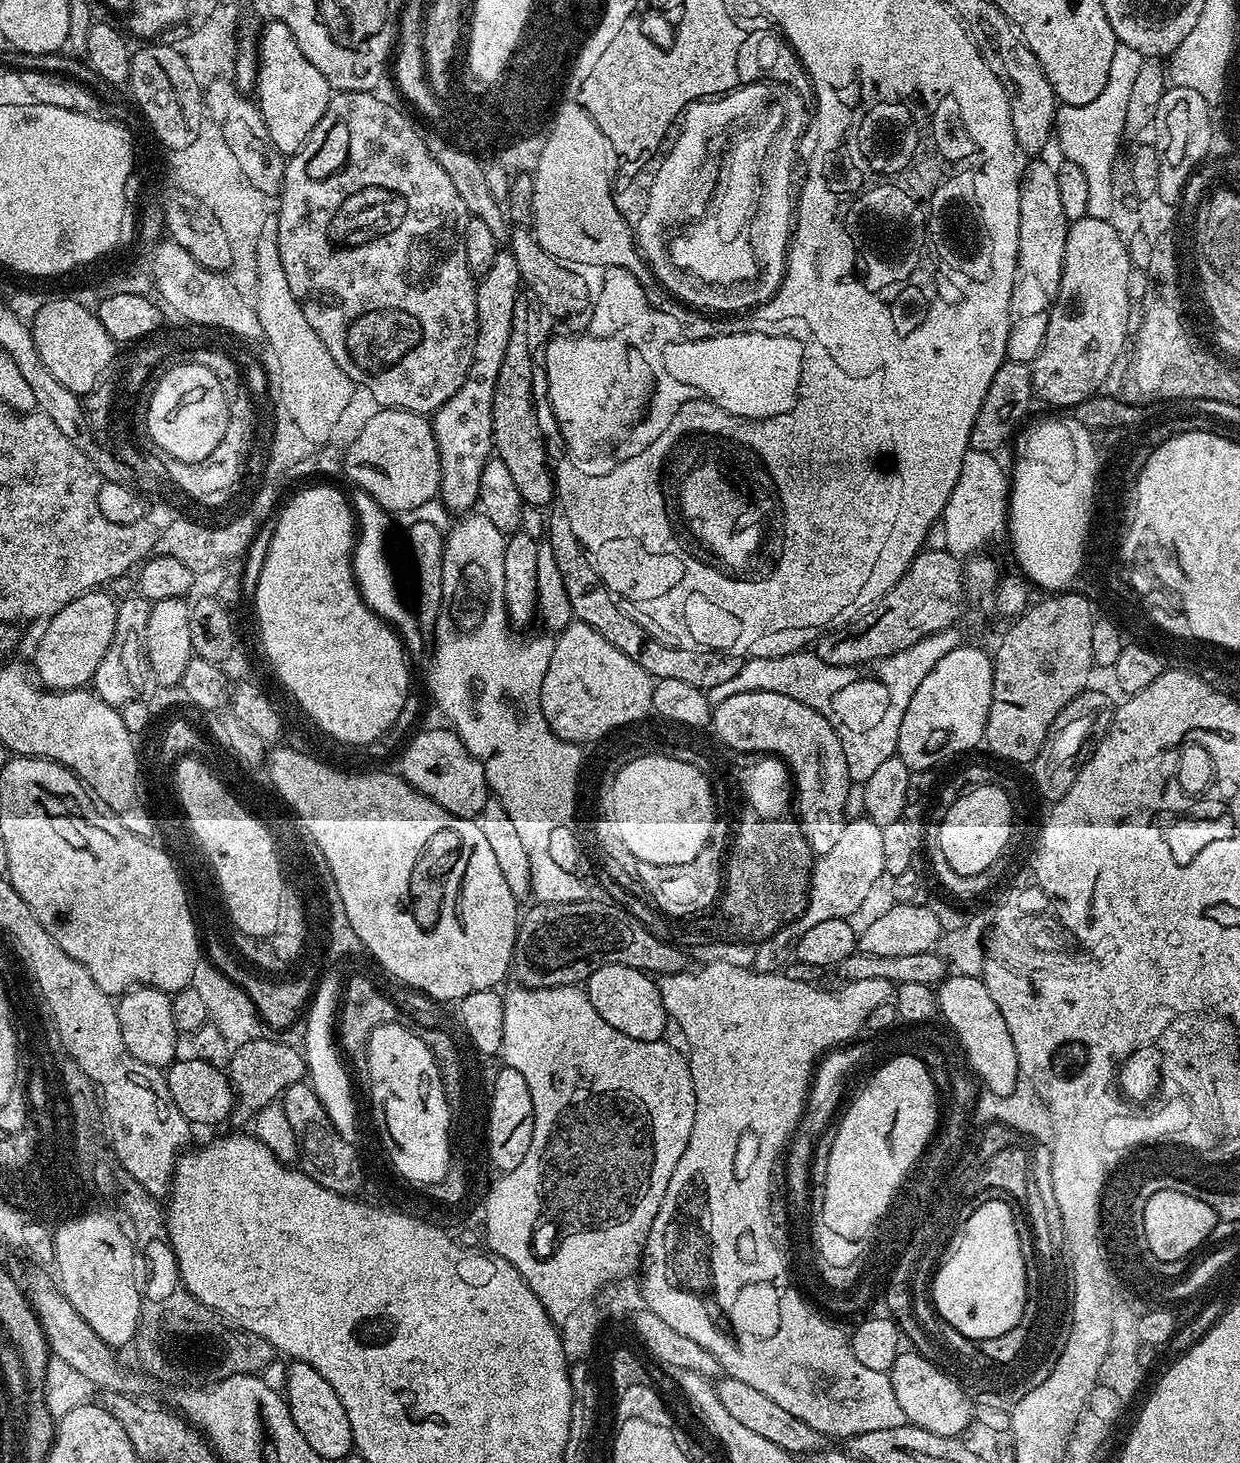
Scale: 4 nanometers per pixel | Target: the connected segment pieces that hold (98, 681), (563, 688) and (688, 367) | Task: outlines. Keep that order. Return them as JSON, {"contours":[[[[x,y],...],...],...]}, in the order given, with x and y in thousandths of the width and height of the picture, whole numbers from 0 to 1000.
{"contours":[[[[107,406],[94,414],[94,424],[92,425],[92,436],[89,439],[89,444],[85,444],[85,450],[79,452],[79,458],[74,461],[73,470],[77,476],[82,477],[90,484],[99,484],[106,478],[114,478],[117,474],[116,470],[121,465],[119,447],[116,442],[118,436],[118,425],[121,425],[121,417],[123,411],[117,407]]],[[[462,423],[460,426],[456,426],[452,435],[449,434],[446,437],[447,447],[444,447],[444,455],[440,455],[440,461],[437,463],[435,485],[438,489],[442,489],[442,492],[445,493],[445,497],[448,498],[452,503],[465,504],[465,505],[483,503],[494,495],[500,495],[502,492],[514,491],[517,487],[524,485],[527,462],[521,458],[518,458],[515,452],[505,450],[502,444],[492,442],[492,439],[489,439],[489,436],[482,433],[482,431],[473,428],[473,425]]],[[[597,228],[568,232],[546,231],[537,238],[535,243],[545,258],[565,264],[584,276],[589,283],[602,287],[617,287],[634,283],[645,274],[645,260],[648,258],[647,234],[639,230]]]]}

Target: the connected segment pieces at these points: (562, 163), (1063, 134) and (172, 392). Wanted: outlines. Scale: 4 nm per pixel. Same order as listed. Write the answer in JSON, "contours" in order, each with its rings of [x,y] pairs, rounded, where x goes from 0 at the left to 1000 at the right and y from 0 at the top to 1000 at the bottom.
{"contours":[[[[464,70],[460,74],[448,74],[445,80],[448,83],[448,90],[444,90],[442,99],[435,99],[432,124],[429,126],[429,148],[432,150],[431,161],[433,165],[451,178],[465,182],[472,180],[475,184],[489,182],[505,185],[515,190],[520,200],[528,200],[531,192],[515,172],[506,152],[490,139],[486,118],[487,96],[483,96],[474,85],[476,78]]],[[[901,29],[898,34],[898,42],[895,42],[895,51],[892,53],[892,59],[882,70],[876,72],[855,71],[852,75],[851,92],[855,93],[855,101],[857,109],[873,113],[876,119],[876,125],[879,129],[877,147],[886,150],[897,150],[900,145],[900,126],[897,124],[897,114],[900,112],[900,106],[903,104],[903,93],[907,92],[908,72],[911,70],[911,64],[917,51],[921,49],[923,38],[918,37],[911,31]]],[[[148,250],[148,252],[139,252],[126,262],[126,266],[122,266],[119,271],[119,295],[124,301],[134,309],[140,310],[147,316],[159,317],[163,313],[169,313],[173,305],[179,302],[179,297],[182,297],[182,288],[184,288],[184,278],[185,275],[179,269],[179,264],[176,264],[176,258],[168,256],[165,252],[157,250]]]]}

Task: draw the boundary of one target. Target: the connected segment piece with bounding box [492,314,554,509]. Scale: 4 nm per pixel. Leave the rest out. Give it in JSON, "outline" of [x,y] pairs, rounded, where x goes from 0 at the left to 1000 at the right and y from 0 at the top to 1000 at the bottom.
{"outline":[[[418,215],[415,216],[413,219],[413,225],[411,226],[411,234],[408,234],[408,242],[405,245],[405,252],[402,253],[402,258],[400,259],[400,266],[398,267],[398,272],[397,273],[397,303],[398,304],[398,309],[399,311],[405,315],[408,316],[409,321],[411,321],[411,327],[415,327],[415,332],[418,332],[418,338],[421,338],[421,340],[423,341],[423,344],[430,344],[431,347],[438,348],[440,347],[439,344],[446,344],[447,342],[447,325],[446,323],[444,322],[444,317],[442,320],[442,312],[440,310],[439,310],[439,298],[437,296],[435,296],[435,290],[434,288],[432,288],[432,282],[431,280],[429,280],[429,249],[431,252],[431,238],[430,236],[427,234],[426,235],[426,230],[424,228],[423,228],[423,219],[422,215]]]}

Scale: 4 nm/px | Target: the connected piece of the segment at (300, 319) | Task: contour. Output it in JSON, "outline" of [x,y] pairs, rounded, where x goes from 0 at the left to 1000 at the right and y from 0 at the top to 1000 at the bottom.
{"outline":[[[224,148],[216,150],[216,153],[211,153],[210,157],[207,160],[210,161],[210,165],[210,170],[208,170],[209,176],[205,179],[205,183],[207,183],[205,210],[208,215],[208,221],[213,219],[211,226],[213,226],[212,232],[216,232],[215,240],[221,240],[228,254],[228,267],[225,275],[229,278],[230,283],[235,286],[236,291],[247,300],[256,302],[256,303],[267,301],[269,288],[273,288],[273,286],[276,286],[276,280],[279,280],[279,278],[282,275],[285,263],[282,258],[274,252],[273,247],[269,247],[269,245],[266,245],[266,239],[263,239],[260,231],[256,231],[256,228],[253,228],[253,223],[250,223],[250,220],[247,220],[247,215],[244,215],[242,208],[234,198],[234,193],[231,193],[231,187],[226,184],[227,176],[224,174]]]}

